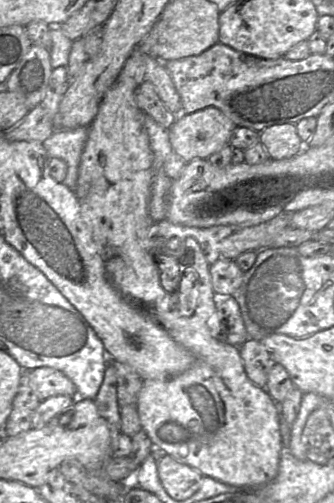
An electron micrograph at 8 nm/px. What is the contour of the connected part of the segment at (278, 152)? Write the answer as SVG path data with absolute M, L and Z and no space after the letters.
M283 123L260 132L260 142L273 160L289 159L300 153L305 144L297 134L296 124Z

